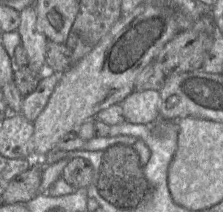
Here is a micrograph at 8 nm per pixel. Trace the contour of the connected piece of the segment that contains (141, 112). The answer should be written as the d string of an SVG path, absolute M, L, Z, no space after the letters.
M157 90L133 91L119 104L125 120L134 124L147 124L157 120L160 93Z

